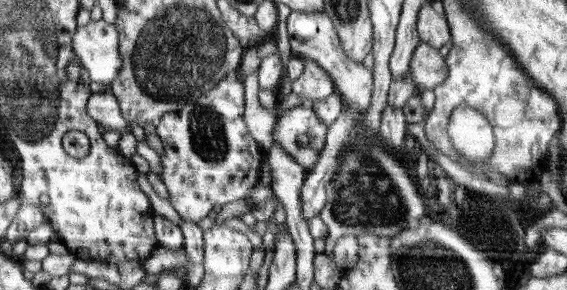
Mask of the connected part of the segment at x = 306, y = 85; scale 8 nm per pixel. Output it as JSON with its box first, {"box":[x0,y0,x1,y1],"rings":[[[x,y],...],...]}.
{"box":[292,56,336,108],"rings":[[[301,56],[305,62],[305,71],[292,81],[293,93],[303,99],[303,107],[311,108],[313,101],[325,101],[331,93],[336,92],[336,86],[331,76],[315,59]]]}

